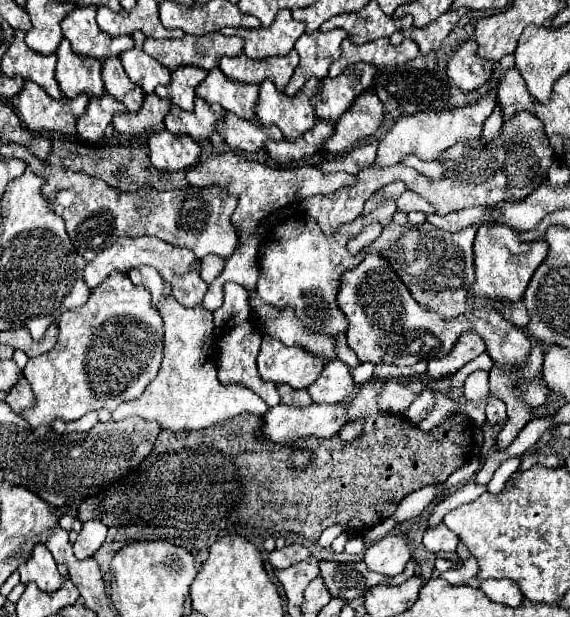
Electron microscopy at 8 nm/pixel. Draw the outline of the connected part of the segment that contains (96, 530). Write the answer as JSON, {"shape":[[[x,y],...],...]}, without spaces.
{"shape":[[[88,520],[82,526],[82,532],[78,534],[78,540],[74,542],[74,556],[78,560],[90,558],[106,540],[108,526],[100,524],[100,520]]]}

